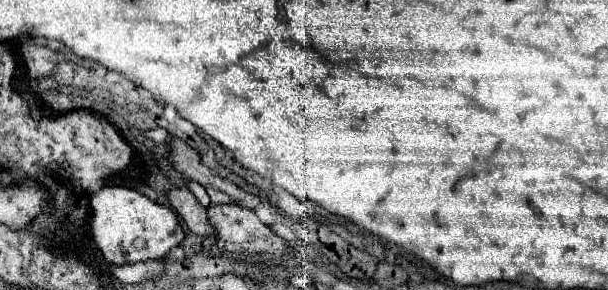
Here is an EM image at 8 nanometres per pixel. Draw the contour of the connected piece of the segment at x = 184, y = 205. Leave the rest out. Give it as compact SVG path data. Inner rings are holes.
M172 188L168 192L170 206L184 218L186 226L198 236L214 234L214 228L206 216L206 208L196 200L196 196L188 188Z

